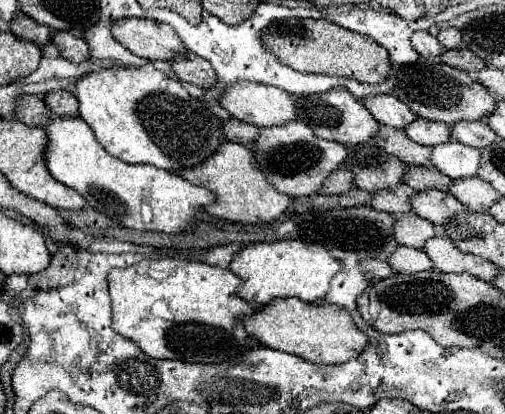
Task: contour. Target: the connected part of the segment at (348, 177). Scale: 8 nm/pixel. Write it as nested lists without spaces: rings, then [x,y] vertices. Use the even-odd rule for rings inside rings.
[[[337,169],[329,175],[329,179],[325,181],[325,185],[321,187],[319,193],[323,195],[337,195],[337,193],[347,193],[349,189],[353,189],[353,173],[349,169]]]

